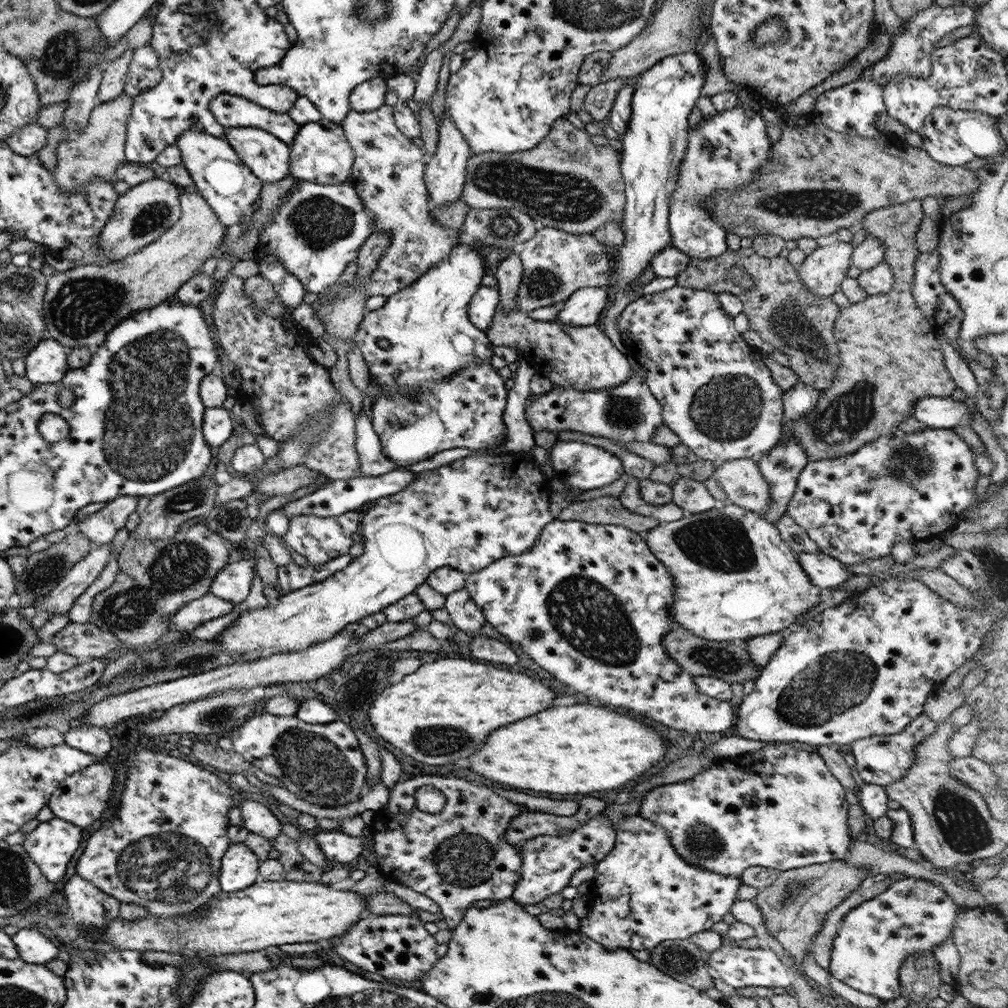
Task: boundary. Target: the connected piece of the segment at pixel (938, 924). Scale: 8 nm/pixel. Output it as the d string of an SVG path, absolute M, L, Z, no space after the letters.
M899 876L881 894L861 902L843 916L831 941L830 963L826 970L849 988L870 994L883 1003L900 996L899 967L914 952L932 952L948 939L955 923L958 906L937 886L927 880Z

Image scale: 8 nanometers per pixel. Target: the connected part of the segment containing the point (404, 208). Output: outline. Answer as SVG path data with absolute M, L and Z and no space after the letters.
M383 105L369 112L349 110L339 126L353 152L351 173L346 182L356 191L365 210L372 214L374 230L388 232L393 238L378 260L377 268L360 287L366 298L388 297L415 282L430 266L449 259L458 236L453 229L440 226L429 216L421 150L394 126L391 107Z

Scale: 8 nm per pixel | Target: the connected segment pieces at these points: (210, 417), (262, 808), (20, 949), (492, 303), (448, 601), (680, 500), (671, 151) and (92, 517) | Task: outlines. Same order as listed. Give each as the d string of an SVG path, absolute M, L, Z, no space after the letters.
M223 407L204 408L201 432L205 442L212 448L221 446L234 430L235 421Z
M243 801L239 806L242 818L242 826L249 833L255 833L270 842L278 836L280 831L281 817L276 817L265 805L255 801Z
M18 929L11 940L17 949L18 958L23 962L44 965L57 956L57 948L53 943L34 929Z
M496 285L483 286L471 295L467 305L467 316L475 328L484 330L491 324L493 313L496 311L499 302L499 295Z
M464 589L453 591L444 597L444 608L451 623L459 632L477 635L485 622L481 609L475 606Z
M680 476L670 486L672 502L686 514L697 514L714 509L717 501L702 482Z
M693 51L664 56L638 74L629 124L619 138L623 147L619 154L625 196L621 217L624 239L615 258L611 259L617 280L610 283L610 295L640 276L659 250L671 246L668 204L674 192L678 166L685 155L688 116L700 95L703 79L704 64Z
M123 495L109 501L103 508L87 515L71 529L81 531L91 542L92 548L109 542L119 528L123 528L127 516L135 510L137 497Z

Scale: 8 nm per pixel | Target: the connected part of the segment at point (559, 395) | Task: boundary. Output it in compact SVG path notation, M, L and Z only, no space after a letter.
M631 370L627 380L620 385L603 389L601 392L579 392L553 385L549 392L533 395L526 403L524 419L534 433L539 430L559 433L563 430L581 432L589 436L602 436L620 444L651 440L654 428L663 424L662 408L649 394L644 379Z

